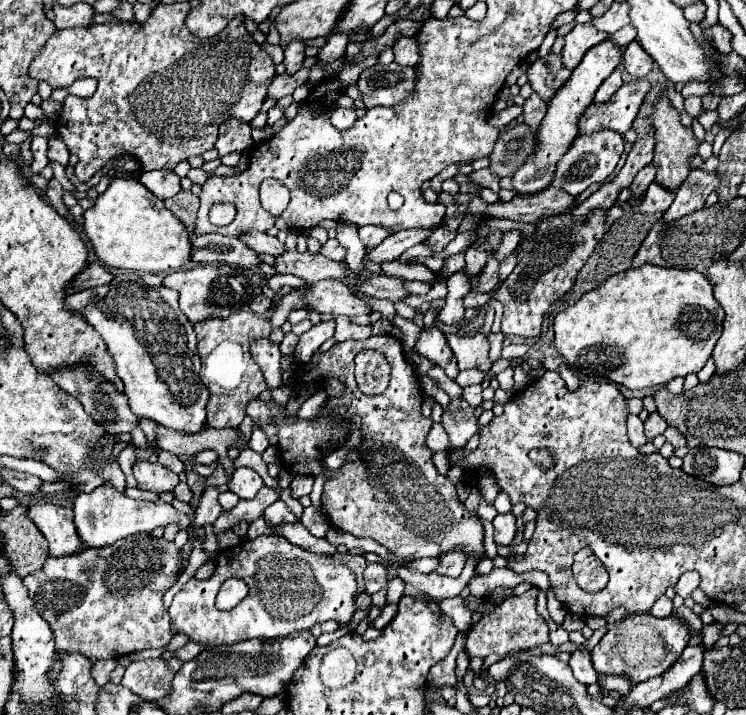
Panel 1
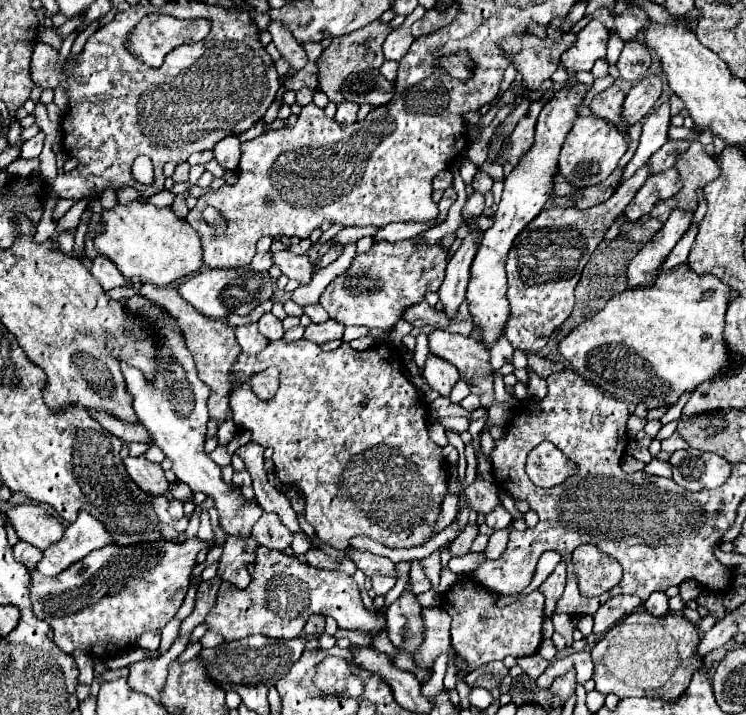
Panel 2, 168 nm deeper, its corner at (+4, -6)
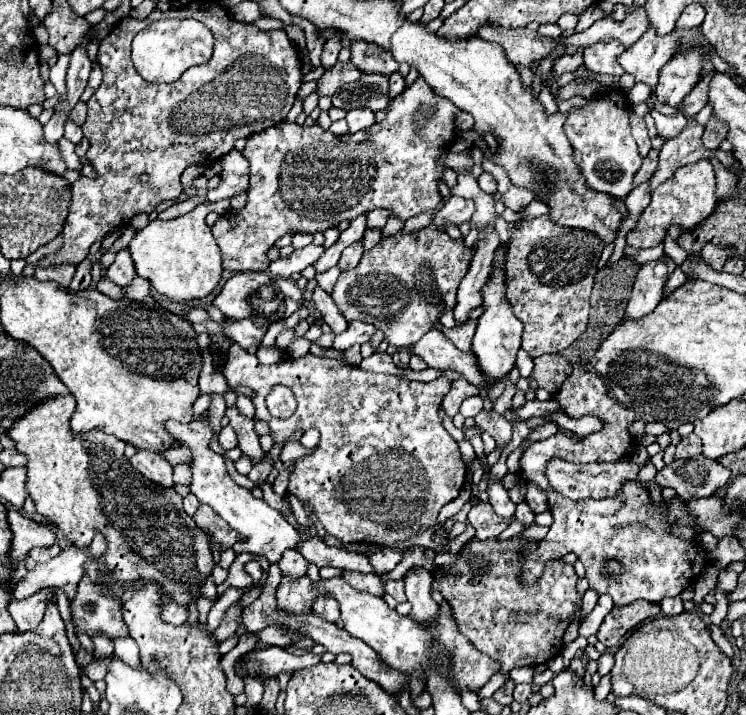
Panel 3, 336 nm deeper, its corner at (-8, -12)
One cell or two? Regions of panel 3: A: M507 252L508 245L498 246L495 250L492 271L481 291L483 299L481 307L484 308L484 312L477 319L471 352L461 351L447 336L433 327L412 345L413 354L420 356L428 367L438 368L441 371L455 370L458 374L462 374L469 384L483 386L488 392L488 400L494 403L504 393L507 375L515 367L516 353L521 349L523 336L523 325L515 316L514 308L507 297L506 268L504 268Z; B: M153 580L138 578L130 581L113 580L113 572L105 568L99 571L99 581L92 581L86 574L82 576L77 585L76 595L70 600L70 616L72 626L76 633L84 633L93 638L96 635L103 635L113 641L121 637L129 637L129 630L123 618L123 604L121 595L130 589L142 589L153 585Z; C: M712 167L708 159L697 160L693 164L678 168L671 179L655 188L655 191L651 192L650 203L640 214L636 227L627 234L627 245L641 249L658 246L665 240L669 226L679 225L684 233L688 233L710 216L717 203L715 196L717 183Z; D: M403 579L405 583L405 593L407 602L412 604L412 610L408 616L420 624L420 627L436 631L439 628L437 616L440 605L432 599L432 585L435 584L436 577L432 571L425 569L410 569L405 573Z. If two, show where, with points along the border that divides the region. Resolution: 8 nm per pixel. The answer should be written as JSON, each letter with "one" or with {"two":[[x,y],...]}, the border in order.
{"A":{"two":[[471,350],[483,374],[488,379],[495,380],[506,377]]},"B":"one","C":"one","D":"one"}

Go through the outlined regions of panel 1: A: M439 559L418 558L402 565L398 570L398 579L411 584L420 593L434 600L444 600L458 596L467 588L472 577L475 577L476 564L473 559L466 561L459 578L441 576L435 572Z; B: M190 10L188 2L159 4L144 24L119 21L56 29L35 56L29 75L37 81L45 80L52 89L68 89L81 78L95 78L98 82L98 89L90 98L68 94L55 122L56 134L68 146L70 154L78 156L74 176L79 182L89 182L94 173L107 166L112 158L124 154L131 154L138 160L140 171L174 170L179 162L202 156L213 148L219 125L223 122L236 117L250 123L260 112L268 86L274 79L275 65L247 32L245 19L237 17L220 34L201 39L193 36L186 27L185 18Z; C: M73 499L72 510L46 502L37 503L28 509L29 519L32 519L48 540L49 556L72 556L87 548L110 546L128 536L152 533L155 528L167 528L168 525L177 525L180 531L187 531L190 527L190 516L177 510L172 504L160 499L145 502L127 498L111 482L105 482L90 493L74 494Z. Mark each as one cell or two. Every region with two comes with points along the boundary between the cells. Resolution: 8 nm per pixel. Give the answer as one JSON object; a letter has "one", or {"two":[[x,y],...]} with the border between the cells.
{"A":{"two":[[404,566],[414,571],[434,571]]},"B":"one","C":{"two":[[73,509],[72,519],[76,533],[79,536],[80,543],[87,547]]}}

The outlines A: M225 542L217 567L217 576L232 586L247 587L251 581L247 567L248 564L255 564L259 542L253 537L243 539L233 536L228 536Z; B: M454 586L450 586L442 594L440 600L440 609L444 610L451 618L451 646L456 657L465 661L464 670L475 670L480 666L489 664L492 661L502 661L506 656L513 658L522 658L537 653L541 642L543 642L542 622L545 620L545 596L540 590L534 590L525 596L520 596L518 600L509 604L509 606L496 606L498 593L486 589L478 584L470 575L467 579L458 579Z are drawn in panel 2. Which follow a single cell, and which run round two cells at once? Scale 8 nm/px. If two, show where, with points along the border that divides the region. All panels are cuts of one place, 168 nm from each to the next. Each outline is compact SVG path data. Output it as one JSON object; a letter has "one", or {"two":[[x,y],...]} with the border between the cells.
{"A":"one","B":"one"}

